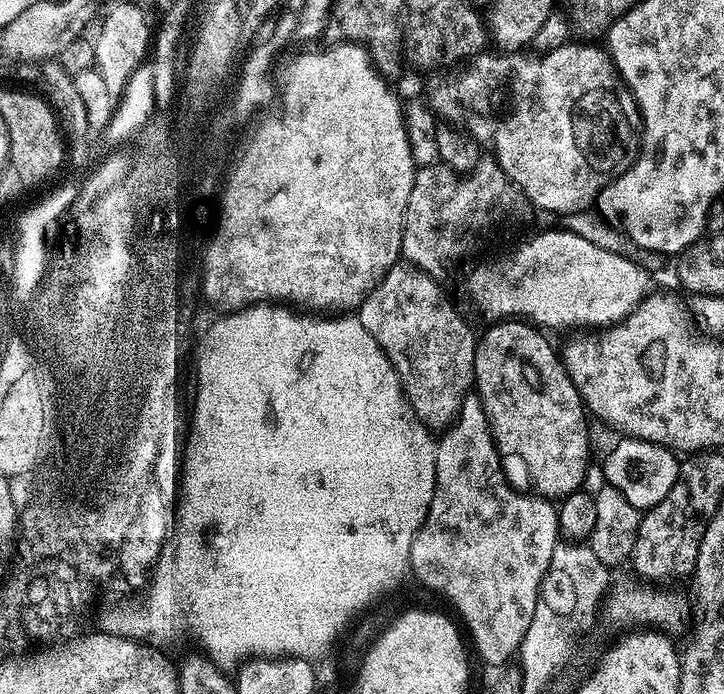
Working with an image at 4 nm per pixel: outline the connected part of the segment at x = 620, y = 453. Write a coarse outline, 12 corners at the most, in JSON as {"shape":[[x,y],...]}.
{"shape":[[620,438],[604,460],[607,487],[647,510],[670,494],[673,449]]}

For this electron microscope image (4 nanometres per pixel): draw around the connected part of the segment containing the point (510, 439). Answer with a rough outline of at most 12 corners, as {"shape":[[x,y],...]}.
{"shape":[[501,319],[474,392],[537,493],[581,491],[586,409],[545,333]]}

